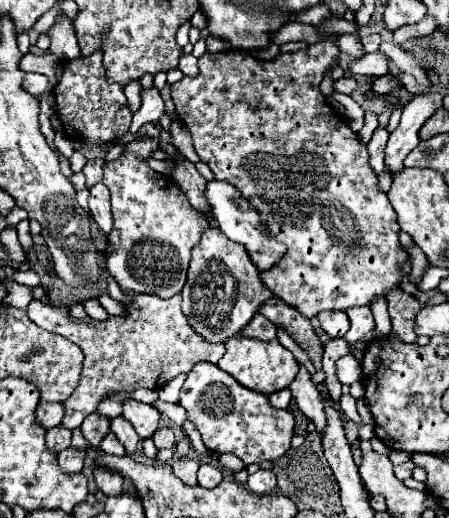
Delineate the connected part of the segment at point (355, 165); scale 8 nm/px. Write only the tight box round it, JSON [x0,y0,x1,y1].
[172,35,408,319]

